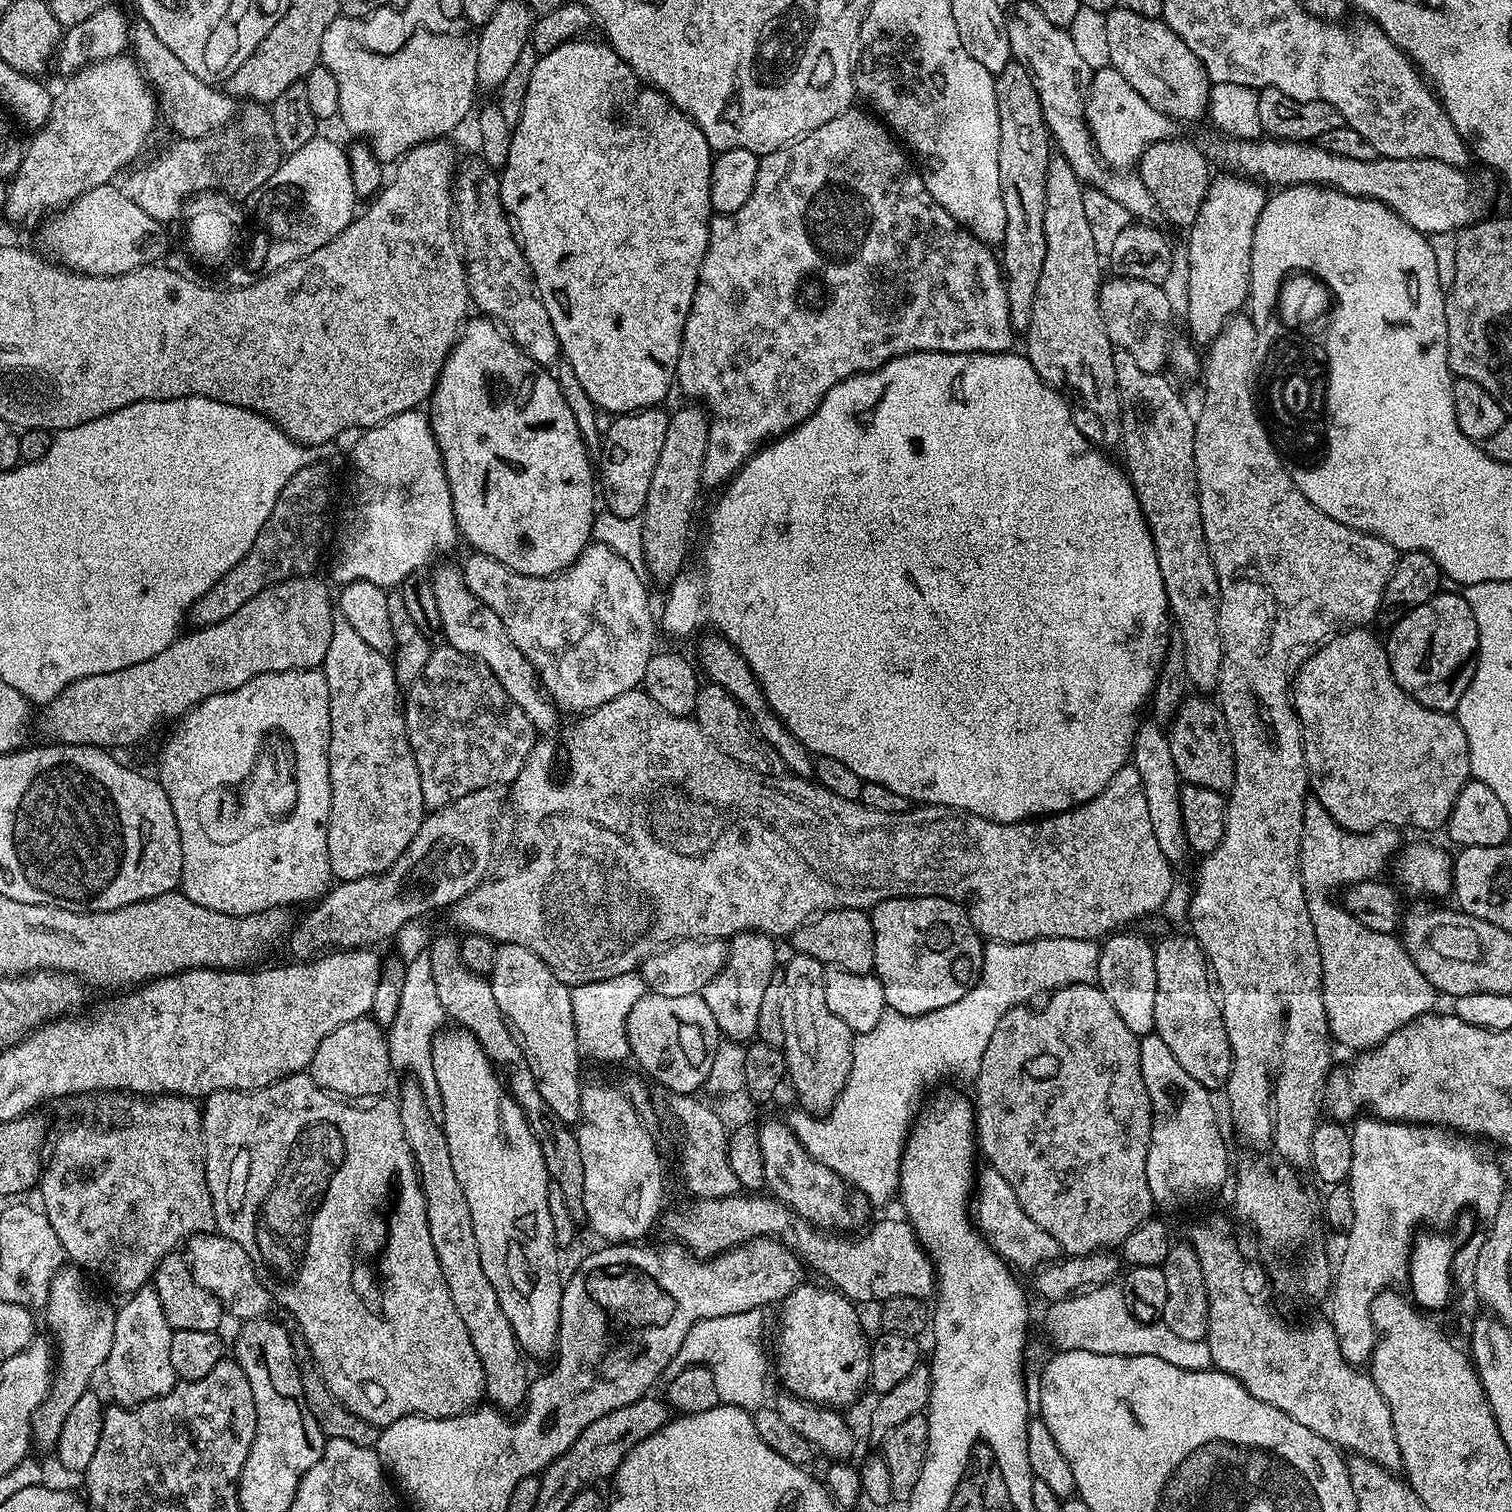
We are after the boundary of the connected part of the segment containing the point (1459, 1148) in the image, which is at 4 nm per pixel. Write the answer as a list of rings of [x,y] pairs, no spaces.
[[[1357,1119],[1350,1128],[1354,1162],[1350,1162],[1350,1174],[1346,1183],[1354,1198],[1354,1222],[1346,1233],[1348,1245],[1340,1256],[1340,1264],[1338,1260],[1335,1265],[1334,1283],[1330,1289],[1330,1323],[1342,1354],[1355,1366],[1367,1365],[1376,1348],[1378,1333],[1372,1325],[1374,1298],[1379,1292],[1400,1286],[1400,1283],[1403,1285],[1409,1279],[1408,1265],[1419,1224],[1440,1230],[1451,1225],[1464,1209],[1475,1212],[1477,1221],[1489,1222],[1494,1219],[1506,1193],[1505,1175],[1499,1163],[1495,1159],[1487,1160],[1476,1149],[1476,1144],[1472,1141],[1475,1139],[1435,1124],[1367,1119]]]

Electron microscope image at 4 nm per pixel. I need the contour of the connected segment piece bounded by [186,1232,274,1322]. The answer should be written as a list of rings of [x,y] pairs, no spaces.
[[[201,1232],[187,1241],[186,1259],[192,1266],[192,1273],[198,1283],[214,1298],[220,1300],[229,1317],[237,1316],[237,1321],[258,1320],[269,1315],[268,1307],[273,1307],[272,1295],[262,1284],[252,1264],[251,1258],[242,1250],[238,1242],[216,1232]]]

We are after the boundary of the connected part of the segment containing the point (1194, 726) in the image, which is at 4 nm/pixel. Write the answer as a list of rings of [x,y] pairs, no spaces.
[[[1192,694],[1182,702],[1167,729],[1170,754],[1174,754],[1174,766],[1184,784],[1197,784],[1215,792],[1227,793],[1236,773],[1232,735],[1223,708],[1215,699],[1208,699],[1212,698],[1204,694]]]

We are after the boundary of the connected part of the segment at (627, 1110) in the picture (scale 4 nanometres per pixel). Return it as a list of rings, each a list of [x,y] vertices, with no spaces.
[[[585,1083],[580,1090],[580,1119],[575,1125],[574,1131],[578,1140],[578,1147],[582,1152],[583,1173],[583,1201],[585,1203],[585,1221],[587,1226],[593,1228],[598,1235],[601,1236],[601,1241],[604,1242],[640,1242],[645,1238],[644,1235],[651,1230],[655,1224],[661,1219],[662,1211],[660,1207],[664,1204],[664,1164],[660,1161],[660,1156],[656,1153],[656,1144],[652,1141],[652,1136],[648,1133],[646,1125],[640,1121],[641,1113],[632,1105],[631,1095],[627,1091],[624,1092],[620,1088],[615,1088],[612,1084],[588,1084]]]

